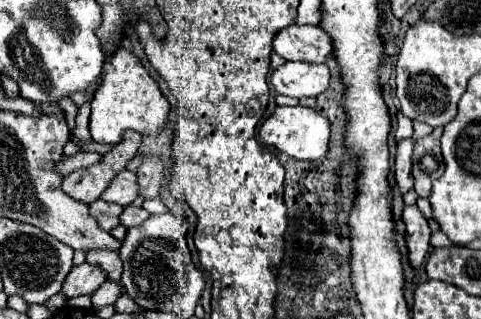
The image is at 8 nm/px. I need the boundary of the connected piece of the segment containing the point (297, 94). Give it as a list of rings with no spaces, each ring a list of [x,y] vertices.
[[[285,62],[273,72],[271,84],[277,94],[291,98],[311,98],[329,88],[329,78],[331,72],[327,64]]]

